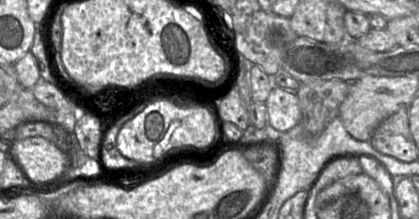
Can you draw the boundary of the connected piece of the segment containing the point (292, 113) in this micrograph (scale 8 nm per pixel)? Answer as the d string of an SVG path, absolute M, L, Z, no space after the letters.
M281 87L272 89L265 101L269 125L279 132L294 128L301 120L301 109L296 91Z

